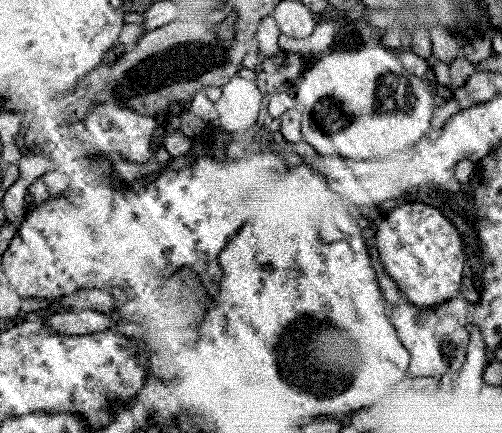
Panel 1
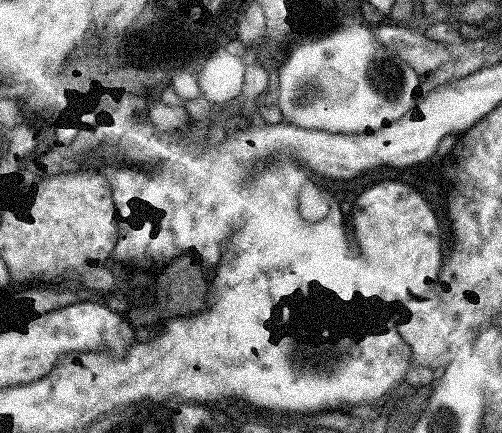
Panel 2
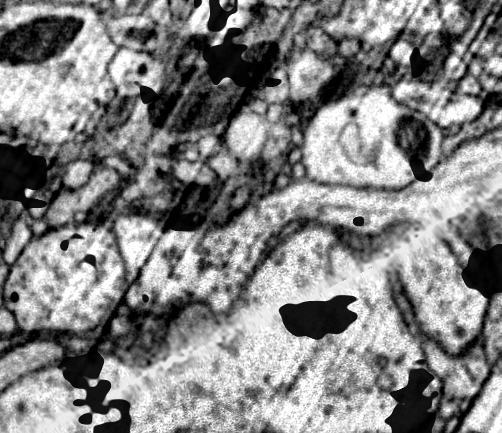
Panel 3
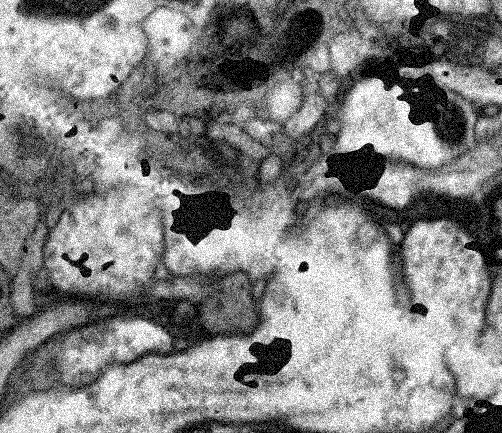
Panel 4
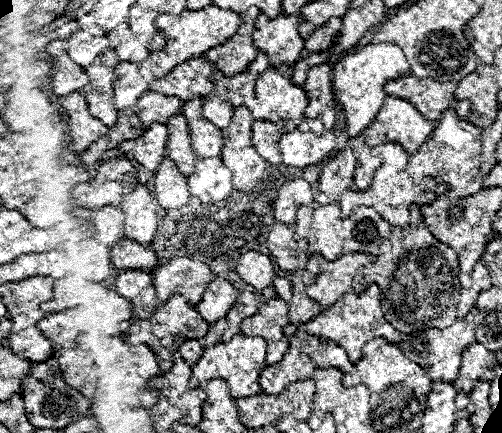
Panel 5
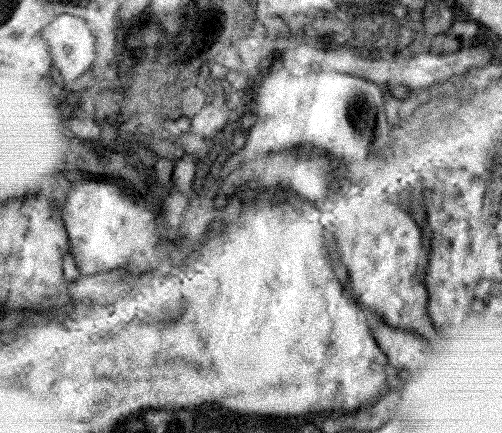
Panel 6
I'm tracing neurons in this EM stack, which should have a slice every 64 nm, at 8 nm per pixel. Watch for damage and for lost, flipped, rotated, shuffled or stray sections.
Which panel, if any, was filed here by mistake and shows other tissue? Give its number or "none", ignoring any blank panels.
5

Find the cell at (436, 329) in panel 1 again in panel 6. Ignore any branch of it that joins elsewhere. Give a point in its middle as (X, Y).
(407, 352)

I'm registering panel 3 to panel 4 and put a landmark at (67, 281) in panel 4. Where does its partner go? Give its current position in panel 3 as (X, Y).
(30, 323)

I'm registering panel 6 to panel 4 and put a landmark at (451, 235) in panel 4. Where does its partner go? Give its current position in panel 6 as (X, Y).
(384, 208)

